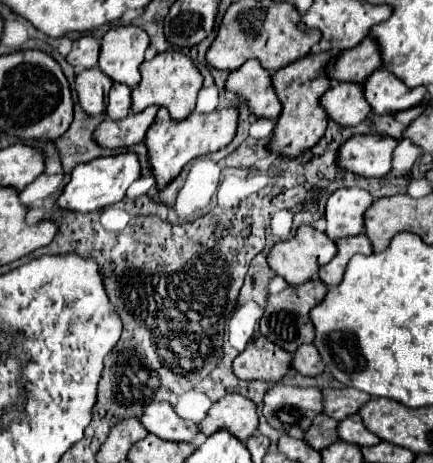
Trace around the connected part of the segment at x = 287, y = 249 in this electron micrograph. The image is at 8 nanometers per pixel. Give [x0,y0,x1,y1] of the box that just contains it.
[267,226,337,286]

